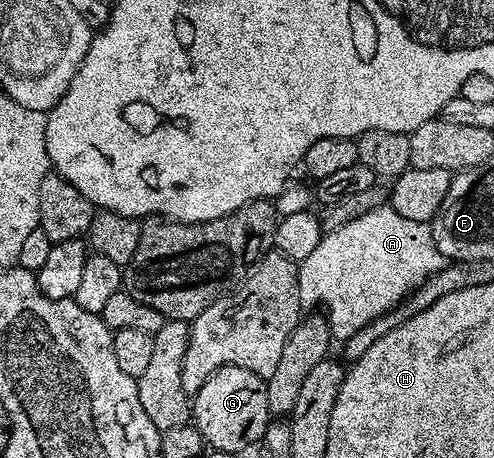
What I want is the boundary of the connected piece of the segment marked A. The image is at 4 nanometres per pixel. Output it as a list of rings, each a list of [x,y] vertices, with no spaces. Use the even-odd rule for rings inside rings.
[[[380,207],[361,215],[361,219],[353,219],[353,223],[345,223],[345,227],[324,232],[317,248],[304,261],[298,262],[299,299],[304,306],[320,301],[327,308],[323,309],[332,338],[342,343],[373,319],[389,312],[397,302],[421,287],[425,279],[442,269],[444,264],[445,259],[437,251],[435,240],[431,237],[430,224],[405,219],[405,215],[397,215],[390,207]]]

